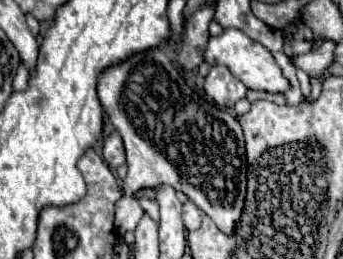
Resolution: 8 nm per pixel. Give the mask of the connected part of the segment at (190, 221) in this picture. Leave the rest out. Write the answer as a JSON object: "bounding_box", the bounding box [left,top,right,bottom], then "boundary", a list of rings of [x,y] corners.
{"bounding_box":[183,200,201,230],"boundary":[[[191,200],[183,204],[183,222],[187,230],[197,230],[201,226],[201,210]]]}

